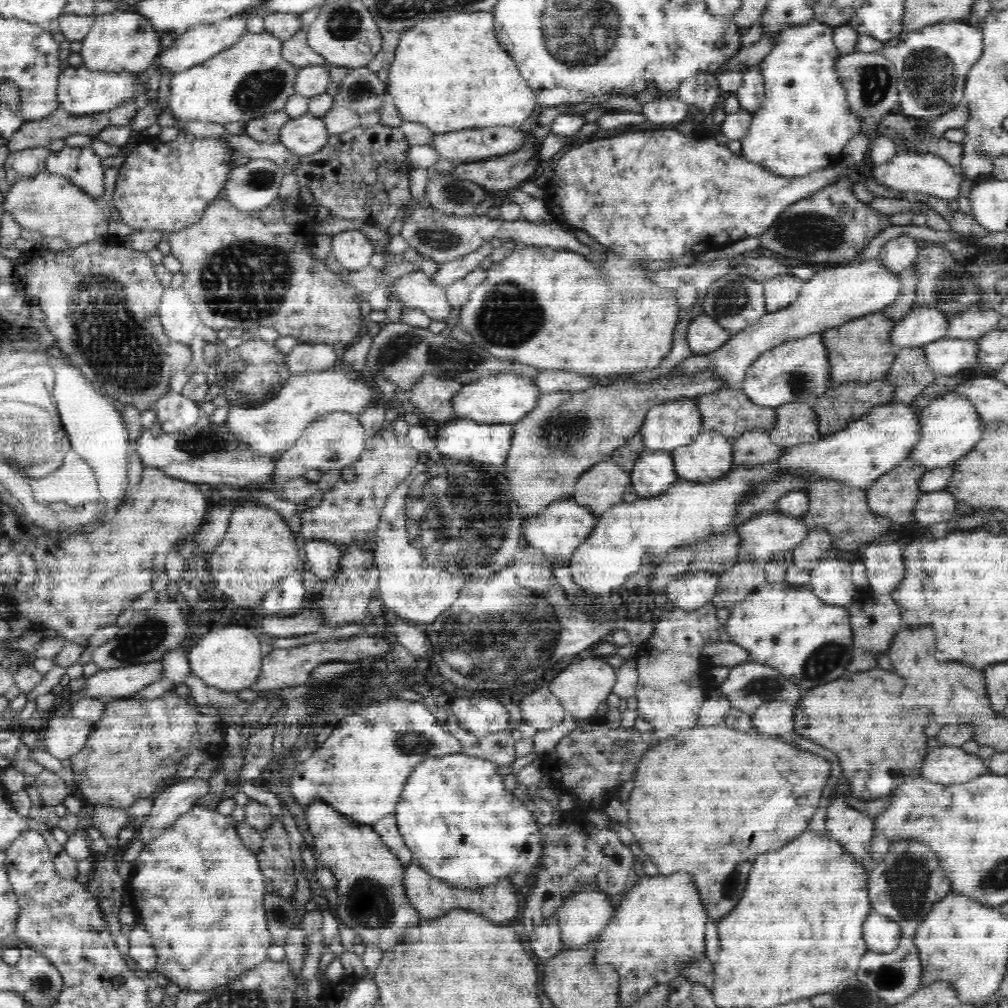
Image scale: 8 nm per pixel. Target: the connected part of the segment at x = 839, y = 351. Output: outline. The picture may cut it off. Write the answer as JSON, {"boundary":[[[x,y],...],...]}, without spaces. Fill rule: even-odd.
{"boundary":[[[880,309],[826,330],[825,345],[834,364],[832,387],[854,378],[869,382],[886,376],[893,368],[894,362],[898,360],[898,354],[901,353],[900,348],[892,341],[892,332],[897,322],[892,316],[888,316],[884,309]]]}

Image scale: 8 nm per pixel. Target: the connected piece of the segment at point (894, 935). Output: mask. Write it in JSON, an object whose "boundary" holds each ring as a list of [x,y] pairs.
{"boundary":[[[877,911],[870,914],[864,926],[866,944],[872,952],[890,952],[896,950],[902,938],[900,924]]]}

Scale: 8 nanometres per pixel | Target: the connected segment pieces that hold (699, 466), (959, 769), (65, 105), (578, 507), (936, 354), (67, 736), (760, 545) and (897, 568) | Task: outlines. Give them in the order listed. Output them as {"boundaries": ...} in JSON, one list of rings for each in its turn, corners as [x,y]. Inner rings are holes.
{"boundaries":[[[[704,429],[690,444],[674,449],[679,477],[706,484],[730,476],[736,468],[733,441],[734,438]]],[[[942,744],[939,747],[932,748],[925,758],[922,777],[935,783],[951,785],[968,782],[977,776],[988,773],[990,769],[992,769],[992,758],[986,762],[978,753],[970,754],[970,752],[964,751],[961,746]]],[[[70,65],[61,72],[57,97],[59,108],[72,115],[86,115],[118,106],[123,99],[134,97],[138,89],[145,91],[144,87],[136,84],[133,73],[109,73],[90,70],[86,65],[77,67]]],[[[573,498],[563,499],[550,504],[537,517],[526,520],[526,524],[523,525],[523,534],[529,544],[537,546],[549,557],[560,556],[560,559],[564,559],[568,564],[567,560],[574,552],[574,548],[578,546],[578,542],[582,542],[586,534],[594,530],[600,518],[601,515],[592,507],[578,503]]],[[[944,337],[925,345],[930,367],[939,375],[973,373],[980,360],[979,339]]],[[[71,714],[65,717],[50,717],[46,723],[48,730],[40,748],[61,761],[69,759],[84,746],[96,724],[94,720],[76,718]]],[[[774,510],[760,513],[738,526],[738,529],[744,534],[742,554],[766,564],[774,552],[795,547],[802,542],[810,528],[801,515]]],[[[885,539],[869,543],[863,559],[868,569],[869,591],[891,595],[898,588],[906,572],[904,549]]]]}

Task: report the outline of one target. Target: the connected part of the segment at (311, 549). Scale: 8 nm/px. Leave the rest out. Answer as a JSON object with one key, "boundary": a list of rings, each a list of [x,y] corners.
{"boundary":[[[302,541],[303,560],[313,574],[327,580],[342,570],[343,555],[338,547],[326,541]]]}

